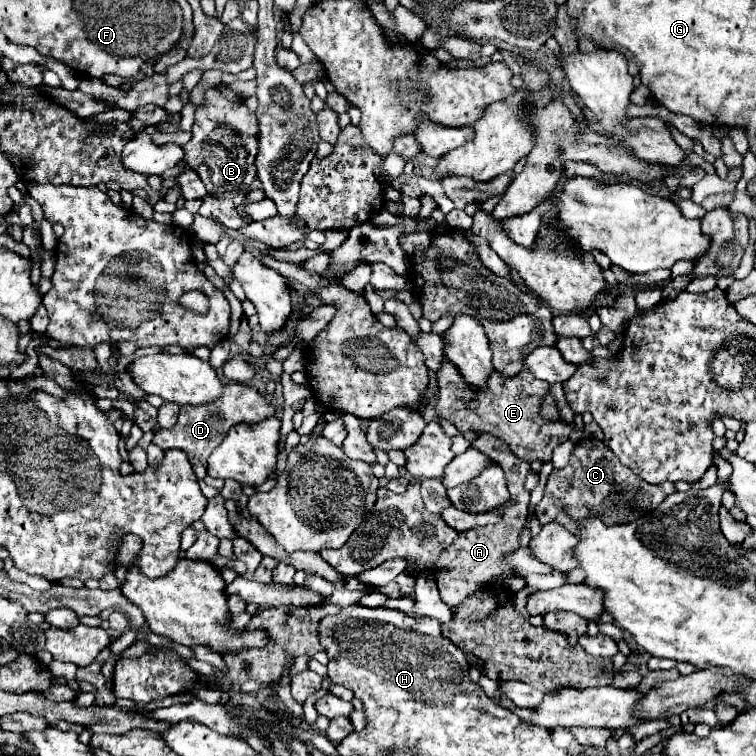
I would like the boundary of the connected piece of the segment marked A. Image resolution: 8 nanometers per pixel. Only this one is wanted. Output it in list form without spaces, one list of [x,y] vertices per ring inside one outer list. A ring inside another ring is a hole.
[[[481,434],[475,442],[471,442],[471,446],[477,448],[479,452],[485,452],[485,456],[489,456],[501,464],[501,468],[505,470],[505,476],[507,476],[507,486],[509,486],[511,496],[503,506],[505,512],[503,512],[503,520],[499,524],[477,528],[477,530],[467,530],[463,534],[459,534],[459,540],[453,542],[453,548],[449,546],[437,558],[435,578],[439,584],[439,594],[441,594],[441,600],[453,608],[457,604],[461,604],[465,596],[477,592],[477,588],[481,584],[485,584],[487,580],[493,580],[499,574],[509,572],[509,566],[503,562],[503,554],[519,548],[519,534],[523,530],[523,524],[527,518],[527,506],[529,506],[529,492],[525,492],[523,482],[525,482],[527,472],[531,470],[531,464],[513,456],[513,452],[509,452],[509,446],[505,444],[505,440],[497,440],[497,436]]]

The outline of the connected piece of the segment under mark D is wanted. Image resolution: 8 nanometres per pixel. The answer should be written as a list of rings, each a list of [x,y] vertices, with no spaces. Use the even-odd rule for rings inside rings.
[[[229,382],[225,394],[209,404],[203,406],[181,406],[181,414],[177,424],[171,430],[157,430],[153,436],[153,444],[163,448],[163,450],[183,450],[193,466],[193,472],[199,480],[203,480],[207,476],[207,458],[209,454],[223,442],[223,438],[227,436],[229,428],[233,424],[239,422],[259,422],[265,420],[269,416],[275,414],[275,406],[265,400],[257,388],[253,386],[245,386],[245,384],[237,384],[237,382]],[[227,394],[231,394],[231,398],[227,398]]]

